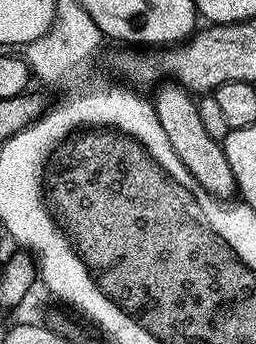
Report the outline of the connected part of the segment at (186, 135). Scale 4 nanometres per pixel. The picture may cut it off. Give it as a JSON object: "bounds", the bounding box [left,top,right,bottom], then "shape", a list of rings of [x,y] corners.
{"bounds":[151,85,237,201],"shape":[[[176,85],[165,86],[160,88],[162,91],[157,96],[152,96],[151,102],[153,112],[159,117],[159,125],[163,125],[163,133],[167,133],[167,141],[171,141],[171,149],[175,149],[175,157],[187,165],[187,173],[199,181],[202,191],[222,201],[232,200],[237,195],[235,173],[231,173],[224,146],[204,128],[203,117],[199,117],[197,108],[198,100],[188,90]]]}

